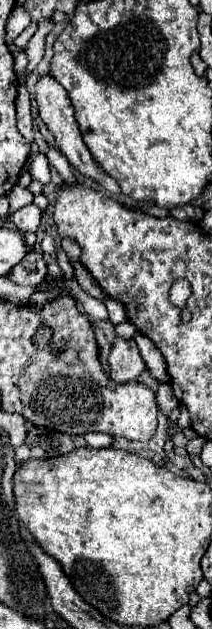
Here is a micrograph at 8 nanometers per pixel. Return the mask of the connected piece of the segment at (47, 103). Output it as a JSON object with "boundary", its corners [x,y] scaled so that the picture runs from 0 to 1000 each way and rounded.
{"boundary":[[[198,121],[179,130],[170,130],[170,165],[179,165],[179,175],[189,175],[189,188],[217,194],[226,207],[255,213],[292,245],[321,251],[321,258],[349,264],[358,273],[377,273],[387,280],[415,280],[434,286],[453,286],[481,299],[500,299],[509,305],[566,305],[566,296],[538,283],[519,283],[509,277],[472,273],[434,254],[434,245],[415,242],[415,235],[396,232],[387,226],[387,213],[368,207],[368,197],[358,197],[358,188],[349,188],[349,169],[330,165],[330,156],[321,156],[321,146],[236,121]]]}

